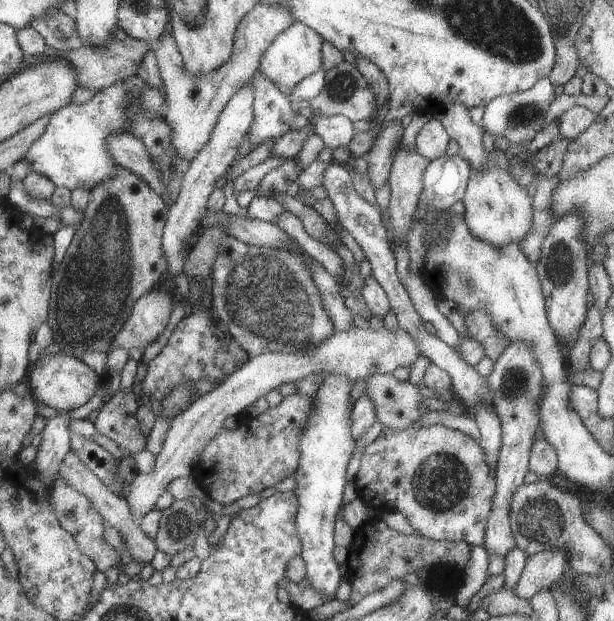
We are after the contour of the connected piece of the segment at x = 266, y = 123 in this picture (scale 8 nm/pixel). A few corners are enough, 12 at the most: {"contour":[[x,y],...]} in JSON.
{"contour":[[262,72],[250,82],[251,151],[286,134],[297,113]]}

